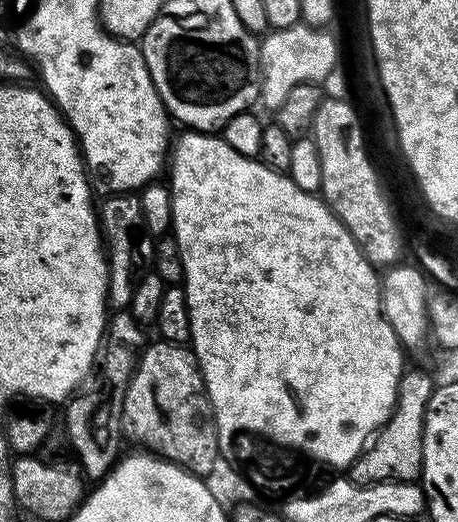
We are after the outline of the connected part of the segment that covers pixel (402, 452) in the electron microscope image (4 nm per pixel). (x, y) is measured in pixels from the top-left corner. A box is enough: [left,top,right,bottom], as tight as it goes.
[348,370,436,485]

